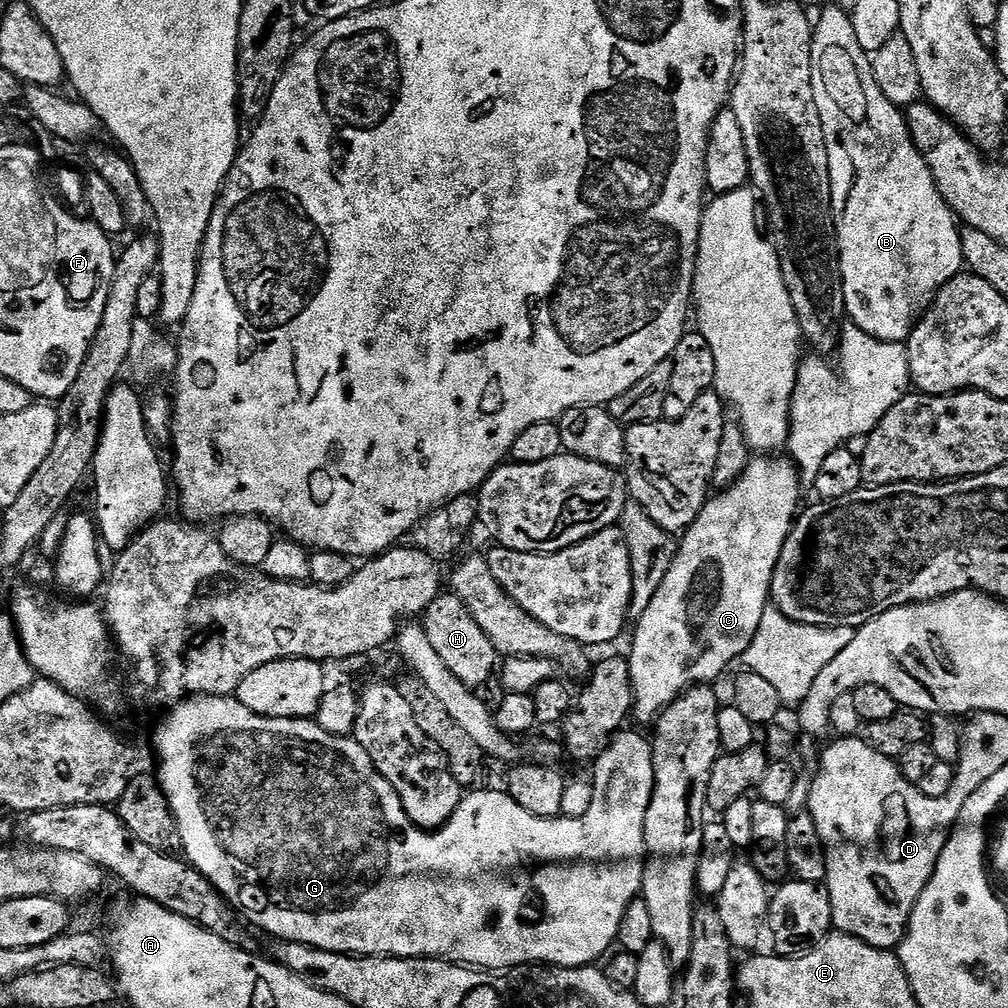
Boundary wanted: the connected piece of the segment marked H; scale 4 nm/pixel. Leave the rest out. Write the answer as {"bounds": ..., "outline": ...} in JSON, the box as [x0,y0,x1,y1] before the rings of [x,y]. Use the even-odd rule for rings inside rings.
{"bounds":[422,594,498,690],"outline":[[[441,594],[435,602],[424,611],[422,625],[430,643],[434,646],[435,653],[442,657],[442,662],[450,666],[450,674],[458,678],[467,688],[480,690],[480,687],[492,676],[492,671],[497,671],[498,654],[482,634],[482,626],[474,620],[470,610],[455,596],[455,594]],[[448,595],[448,596],[447,596]],[[497,660],[497,664],[496,664]]]}

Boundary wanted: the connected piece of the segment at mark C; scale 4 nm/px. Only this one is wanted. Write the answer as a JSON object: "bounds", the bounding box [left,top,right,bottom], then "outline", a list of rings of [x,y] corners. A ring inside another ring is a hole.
{"bounds":[626,454,802,725],"outline":[[[768,454],[763,458],[752,458],[736,484],[717,491],[715,495],[704,501],[704,509],[698,514],[698,518],[694,518],[694,522],[679,537],[676,557],[666,574],[666,578],[662,578],[662,586],[658,586],[658,594],[654,594],[654,599],[650,601],[646,614],[642,614],[642,618],[635,621],[634,624],[636,633],[632,636],[632,653],[627,653],[626,659],[631,666],[635,719],[638,718],[642,723],[650,723],[649,725],[651,725],[669,704],[672,704],[679,698],[681,692],[686,692],[688,689],[697,686],[707,685],[709,682],[716,682],[712,680],[718,679],[735,660],[737,663],[743,657],[744,652],[748,649],[750,642],[754,638],[754,634],[758,630],[758,626],[762,622],[762,614],[770,607],[770,593],[772,591],[774,570],[776,569],[778,558],[782,554],[782,546],[790,534],[790,530],[798,515],[798,509],[801,507],[800,491],[802,491],[800,471],[798,471],[792,460],[784,454]]]}

